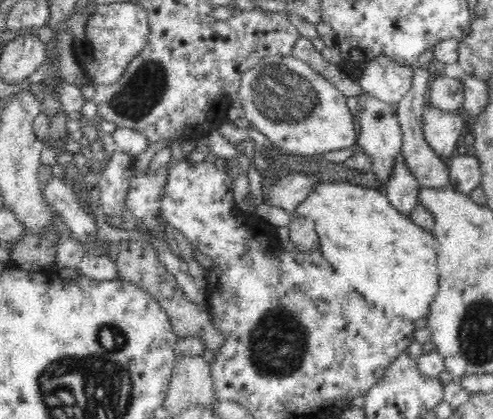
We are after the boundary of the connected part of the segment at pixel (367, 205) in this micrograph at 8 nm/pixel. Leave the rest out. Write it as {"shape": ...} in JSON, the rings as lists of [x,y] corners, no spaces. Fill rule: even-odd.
{"shape":[[[321,180],[314,191],[296,207],[291,217],[302,216],[314,220],[320,240],[319,250],[323,261],[328,261],[335,270],[348,280],[354,290],[360,292],[369,304],[379,306],[384,311],[392,309],[400,317],[418,321],[428,317],[430,305],[440,289],[438,251],[440,244],[432,231],[418,226],[408,216],[399,212],[387,195],[378,190],[348,182],[334,183]]]}

